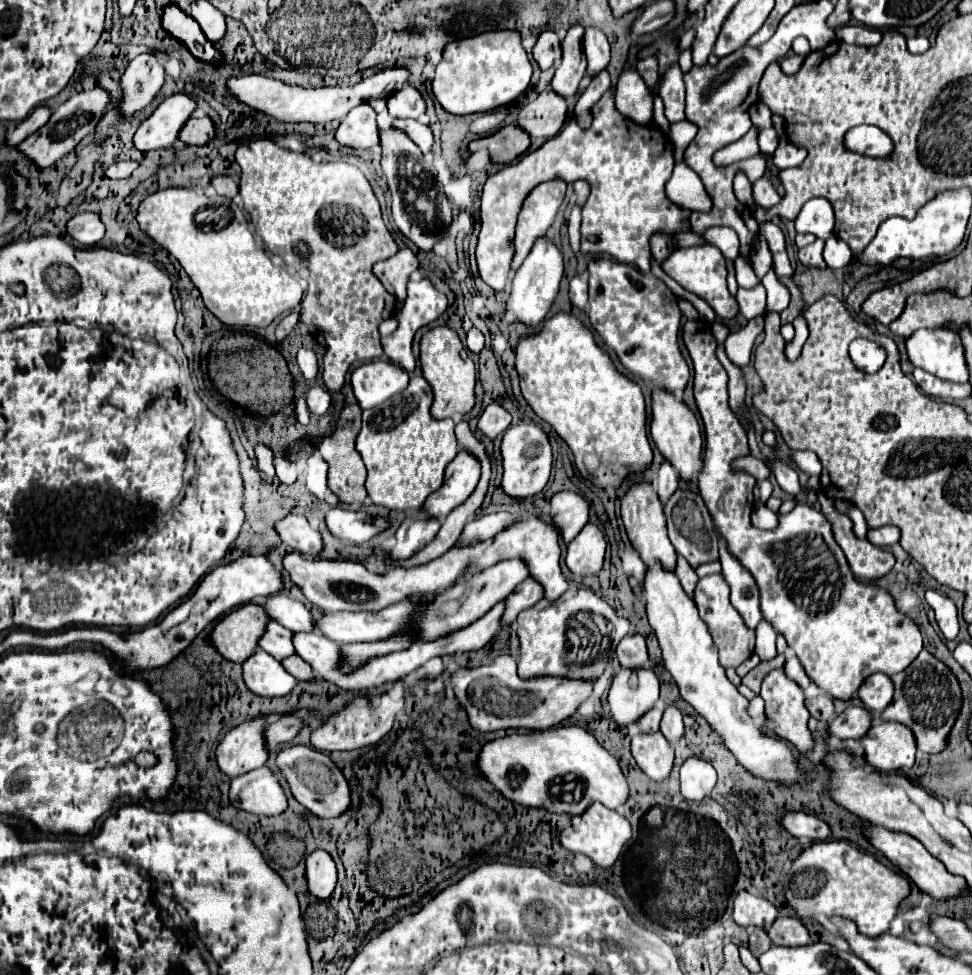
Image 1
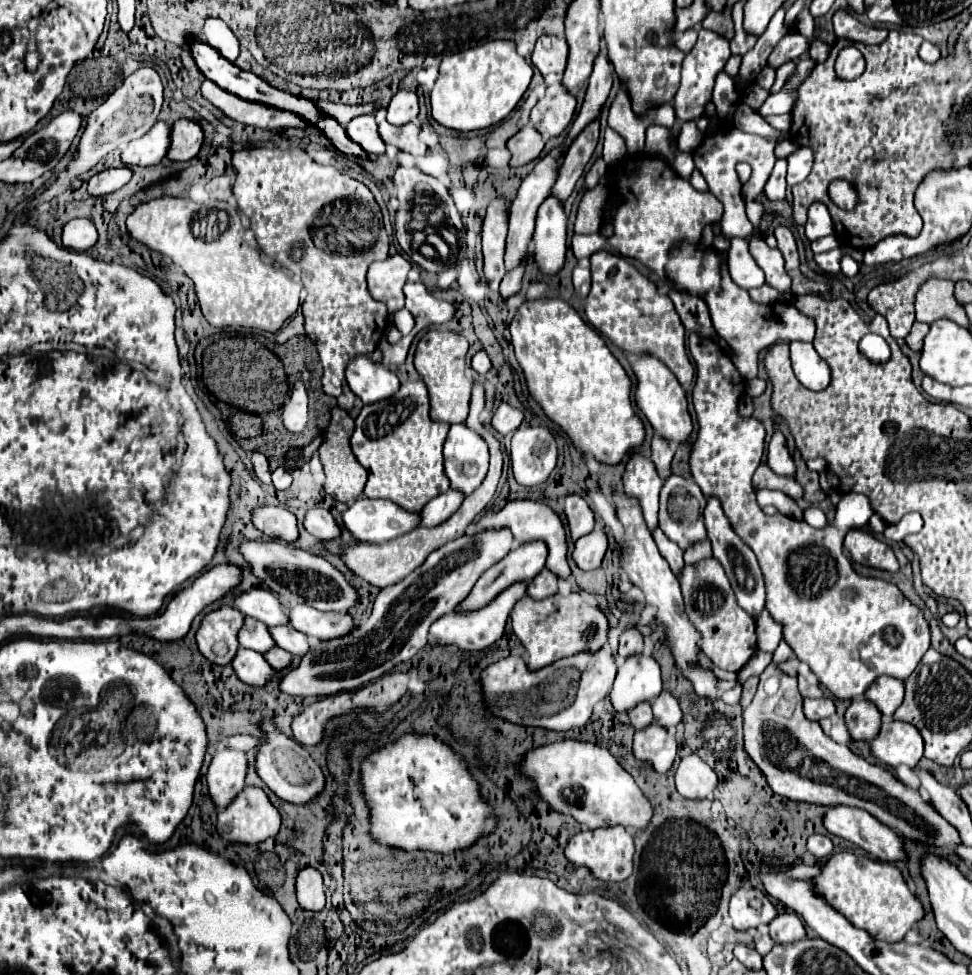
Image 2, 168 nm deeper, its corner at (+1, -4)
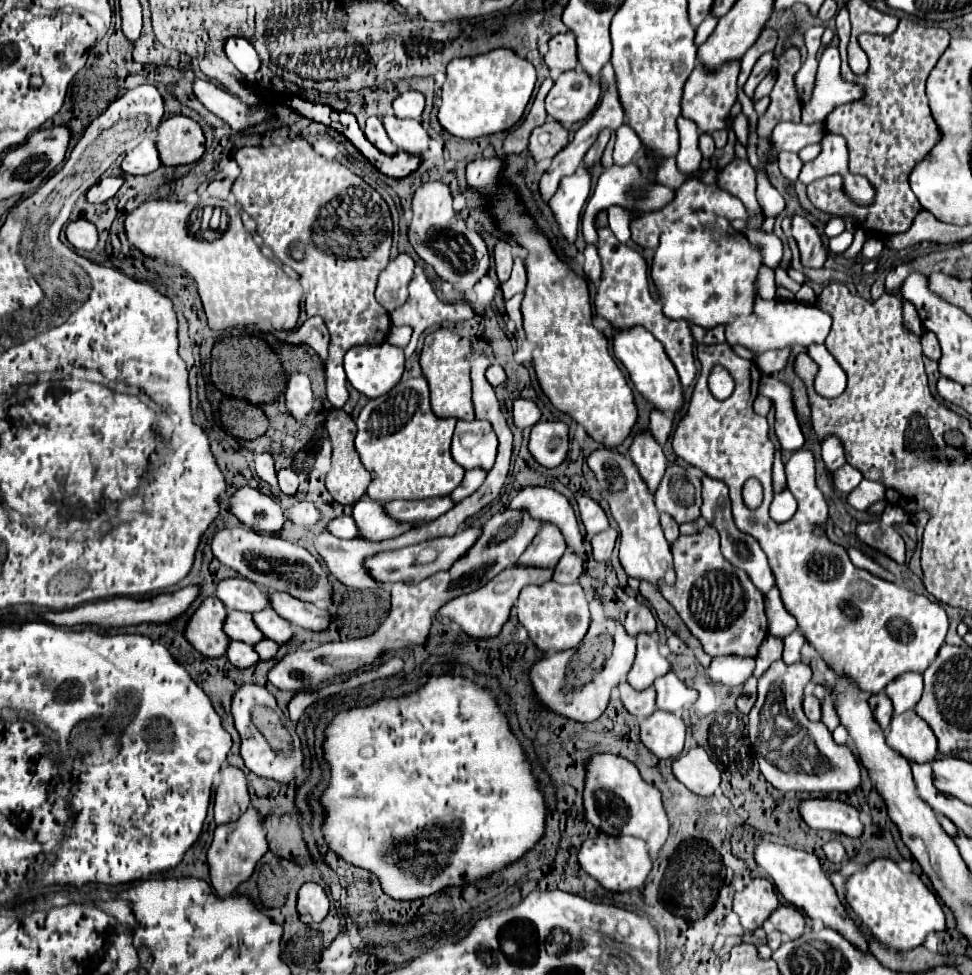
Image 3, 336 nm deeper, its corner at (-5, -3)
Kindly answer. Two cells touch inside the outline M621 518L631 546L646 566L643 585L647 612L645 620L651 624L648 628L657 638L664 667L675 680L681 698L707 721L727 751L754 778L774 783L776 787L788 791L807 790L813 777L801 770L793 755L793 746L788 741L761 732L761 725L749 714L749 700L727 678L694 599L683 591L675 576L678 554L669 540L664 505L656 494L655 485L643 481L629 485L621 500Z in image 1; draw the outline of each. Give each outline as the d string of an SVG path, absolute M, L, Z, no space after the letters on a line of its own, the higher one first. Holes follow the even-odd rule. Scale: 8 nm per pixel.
M648 482L632 483L621 500L621 518L627 530L631 546L639 553L646 569L660 564L671 573L675 573L678 554L671 544L666 528L664 505L661 504L655 491L655 485Z
M657 563L646 569L644 581L645 620L651 624L648 628L657 638L664 667L675 680L681 698L707 721L727 751L754 778L774 783L776 787L788 791L807 790L813 777L801 770L793 755L793 746L788 741L761 732L761 725L749 714L749 700L727 678L707 624L699 615L694 599L683 591L675 573L666 571Z

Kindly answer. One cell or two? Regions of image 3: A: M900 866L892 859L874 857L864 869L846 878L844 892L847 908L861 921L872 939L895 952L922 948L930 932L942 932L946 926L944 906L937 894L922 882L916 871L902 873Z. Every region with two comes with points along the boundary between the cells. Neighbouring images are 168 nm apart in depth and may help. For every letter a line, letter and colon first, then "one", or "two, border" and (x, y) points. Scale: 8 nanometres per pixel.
A: one

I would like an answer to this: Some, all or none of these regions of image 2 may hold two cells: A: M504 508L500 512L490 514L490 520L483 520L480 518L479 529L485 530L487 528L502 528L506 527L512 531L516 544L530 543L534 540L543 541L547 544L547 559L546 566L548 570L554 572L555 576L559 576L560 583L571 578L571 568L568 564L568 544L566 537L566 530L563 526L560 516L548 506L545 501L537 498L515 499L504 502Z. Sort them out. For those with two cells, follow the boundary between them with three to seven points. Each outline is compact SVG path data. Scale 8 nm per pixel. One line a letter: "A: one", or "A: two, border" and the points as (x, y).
A: one

